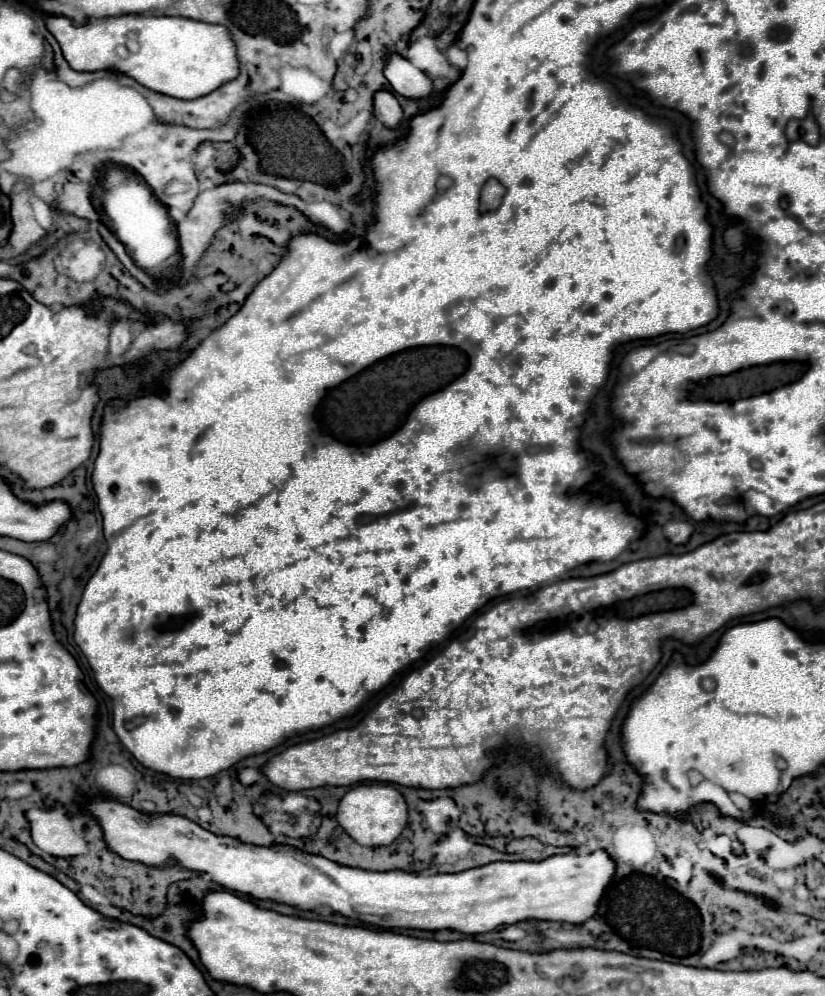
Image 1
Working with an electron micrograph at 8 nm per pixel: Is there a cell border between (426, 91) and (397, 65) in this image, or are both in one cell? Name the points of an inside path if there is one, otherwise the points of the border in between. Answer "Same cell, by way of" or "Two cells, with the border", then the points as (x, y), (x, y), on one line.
Same cell, by way of (413, 78)

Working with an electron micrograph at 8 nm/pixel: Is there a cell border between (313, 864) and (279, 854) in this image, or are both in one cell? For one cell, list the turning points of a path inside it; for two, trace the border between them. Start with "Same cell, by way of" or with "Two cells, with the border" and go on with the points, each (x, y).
Same cell, by way of (299, 857)

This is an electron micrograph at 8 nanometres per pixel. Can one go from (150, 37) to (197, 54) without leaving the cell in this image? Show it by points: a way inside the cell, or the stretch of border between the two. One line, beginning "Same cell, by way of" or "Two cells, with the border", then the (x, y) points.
Same cell, by way of (180, 52)

